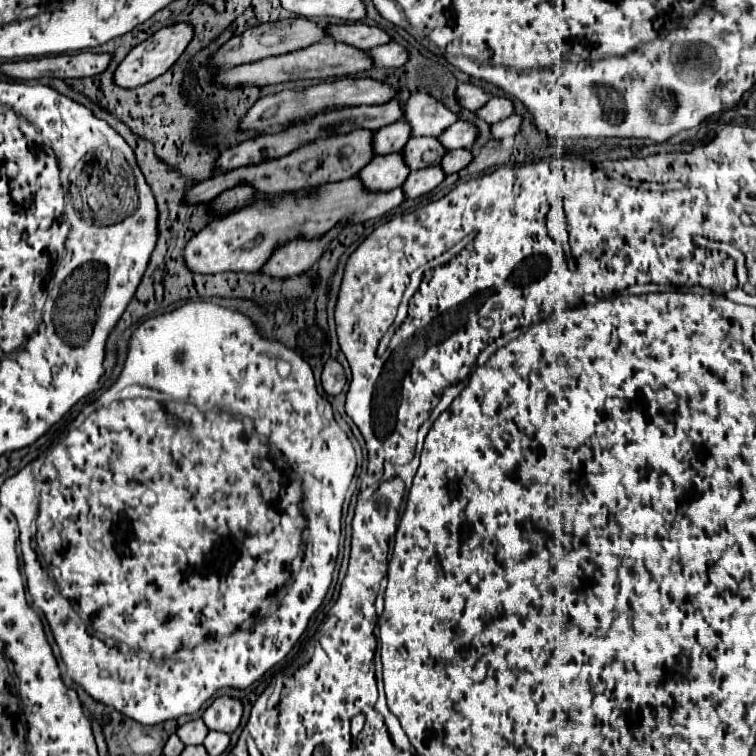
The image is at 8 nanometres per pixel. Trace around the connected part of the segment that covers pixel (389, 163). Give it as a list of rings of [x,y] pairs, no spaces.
[[[401,153],[379,155],[357,173],[367,191],[391,191],[395,187],[401,187],[407,175],[409,167],[405,165]]]

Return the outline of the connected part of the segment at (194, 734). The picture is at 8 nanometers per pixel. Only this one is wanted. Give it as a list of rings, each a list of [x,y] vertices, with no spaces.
[[[193,719],[193,721],[187,721],[183,723],[179,729],[177,729],[177,737],[185,743],[185,745],[199,745],[203,743],[203,739],[207,737],[209,729],[205,727],[205,723],[201,719]]]

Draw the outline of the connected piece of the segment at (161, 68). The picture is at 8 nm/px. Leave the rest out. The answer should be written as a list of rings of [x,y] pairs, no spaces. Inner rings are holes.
[[[177,23],[173,27],[159,29],[147,41],[135,45],[127,53],[127,57],[119,63],[119,67],[115,69],[115,85],[119,85],[119,87],[139,87],[139,85],[145,85],[149,81],[153,81],[155,77],[163,75],[179,59],[179,55],[185,51],[191,37],[193,37],[193,29],[187,23]]]

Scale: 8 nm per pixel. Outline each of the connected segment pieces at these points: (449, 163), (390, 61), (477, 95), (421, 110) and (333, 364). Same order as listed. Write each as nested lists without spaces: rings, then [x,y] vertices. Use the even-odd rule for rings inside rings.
[[[455,149],[455,151],[447,151],[441,159],[441,169],[445,175],[457,173],[459,169],[467,167],[471,161],[471,151],[469,149]]]
[[[393,41],[387,45],[379,45],[375,49],[369,49],[367,55],[371,57],[375,67],[401,67],[407,61],[407,51]]]
[[[459,83],[457,89],[455,89],[455,97],[457,97],[459,105],[469,109],[469,111],[481,109],[487,103],[487,99],[489,99],[489,95],[481,87],[469,85],[469,83]]]
[[[417,93],[403,105],[403,119],[411,125],[411,137],[437,137],[459,117],[431,95]]]
[[[329,359],[323,367],[323,375],[321,375],[321,385],[325,389],[325,393],[329,395],[337,395],[341,393],[341,389],[345,387],[345,369],[341,367],[341,363],[337,363],[335,359]]]

